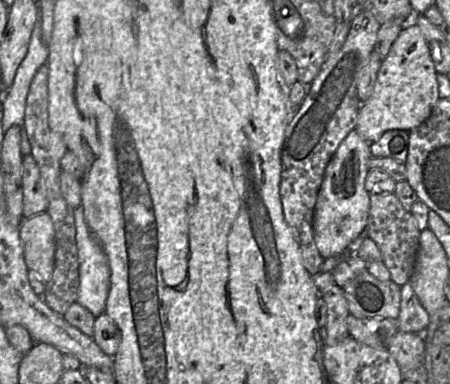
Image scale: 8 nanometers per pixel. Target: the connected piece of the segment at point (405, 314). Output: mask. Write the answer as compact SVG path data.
M409 282L401 287L400 313L397 321L399 331L411 333L424 333L430 323L429 314Z

